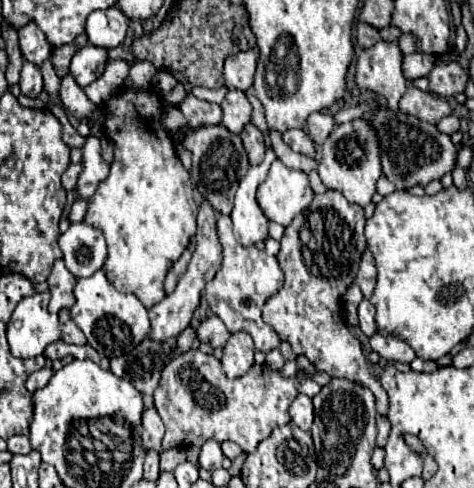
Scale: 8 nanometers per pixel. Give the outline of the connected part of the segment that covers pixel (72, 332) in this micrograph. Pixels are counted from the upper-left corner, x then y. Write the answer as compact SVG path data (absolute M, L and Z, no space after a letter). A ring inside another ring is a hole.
M59 310L59 322L61 322L61 340L67 344L85 344L85 336L79 330L79 326L71 320L69 310Z

